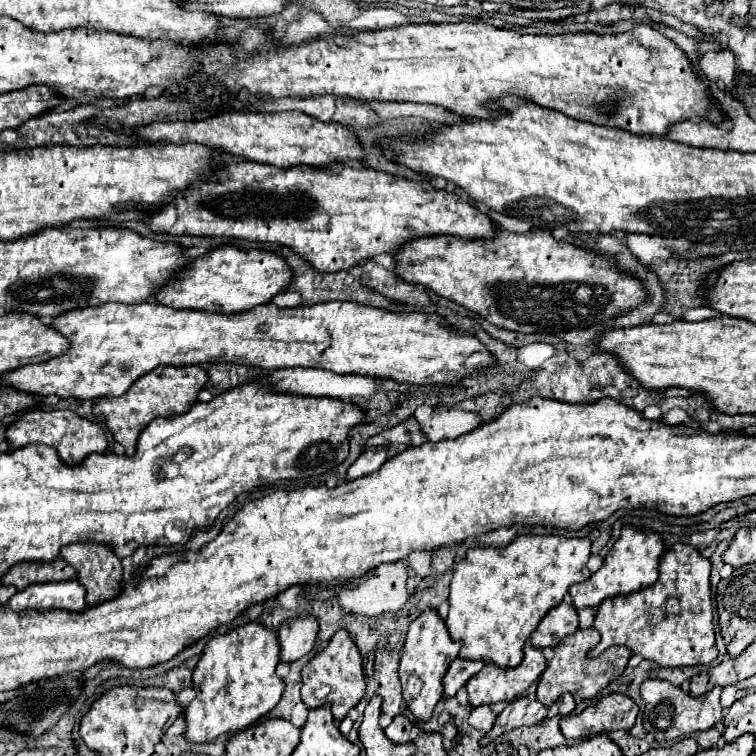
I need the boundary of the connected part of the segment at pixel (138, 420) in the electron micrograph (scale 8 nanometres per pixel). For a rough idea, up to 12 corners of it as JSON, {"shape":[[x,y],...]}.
{"shape":[[158,366],[94,416],[128,456],[154,418],[188,412],[202,366]]}

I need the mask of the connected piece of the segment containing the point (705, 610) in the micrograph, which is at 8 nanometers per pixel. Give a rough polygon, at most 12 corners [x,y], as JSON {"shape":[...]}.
{"shape":[[690,544],[656,584],[606,598],[594,628],[658,666],[718,656],[710,560]]}

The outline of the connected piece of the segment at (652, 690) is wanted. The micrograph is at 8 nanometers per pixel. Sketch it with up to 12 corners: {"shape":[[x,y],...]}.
{"shape":[[646,680],[644,730],[658,742],[708,730],[724,718],[722,688],[694,698]]}

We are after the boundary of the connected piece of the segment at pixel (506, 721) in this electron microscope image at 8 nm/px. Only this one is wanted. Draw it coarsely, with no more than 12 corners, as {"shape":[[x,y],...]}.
{"shape":[[518,698],[504,708],[486,736],[540,724],[548,708]]}

